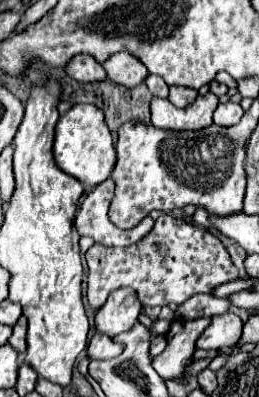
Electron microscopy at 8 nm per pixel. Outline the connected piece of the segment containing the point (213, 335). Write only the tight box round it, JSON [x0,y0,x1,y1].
[196,312,242,350]

